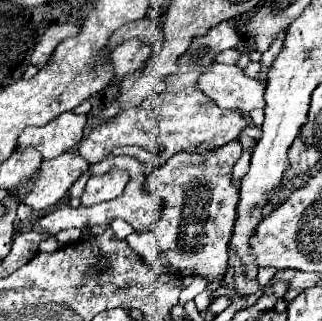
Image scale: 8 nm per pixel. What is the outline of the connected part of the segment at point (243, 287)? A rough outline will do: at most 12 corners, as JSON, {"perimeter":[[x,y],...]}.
{"perimeter":[[241,261],[233,262],[235,282],[239,294],[248,296],[259,290],[257,281],[243,277]]}

